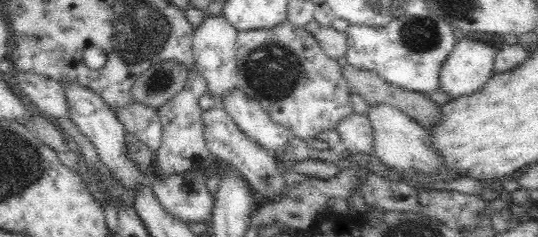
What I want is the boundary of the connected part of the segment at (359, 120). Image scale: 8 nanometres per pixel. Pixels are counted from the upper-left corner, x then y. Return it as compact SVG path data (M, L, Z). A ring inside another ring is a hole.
M354 115L346 117L336 127L340 138L342 138L343 149L352 153L374 153L374 126L367 115Z

